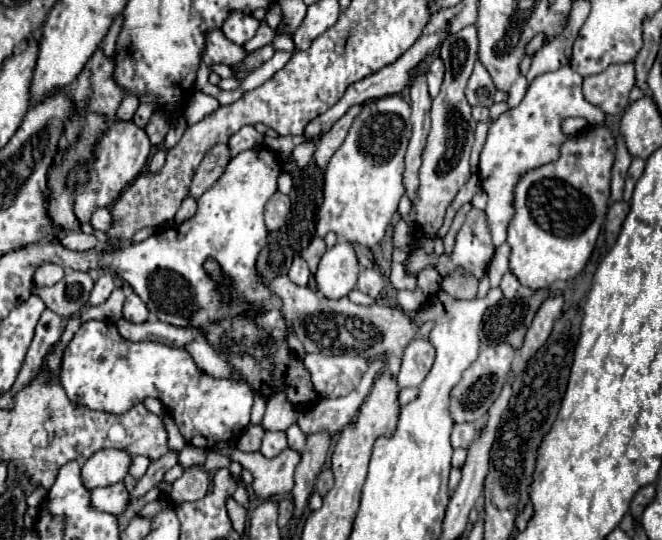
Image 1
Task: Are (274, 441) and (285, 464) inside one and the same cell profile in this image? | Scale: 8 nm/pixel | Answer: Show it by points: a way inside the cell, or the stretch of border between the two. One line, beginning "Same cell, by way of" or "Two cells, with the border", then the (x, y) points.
Two cells, with the border (259, 451), (263, 456), (265, 456), (265, 458), (273, 459), (275, 458), (275, 456), (281, 455), (281, 452), (284, 452), (288, 447)

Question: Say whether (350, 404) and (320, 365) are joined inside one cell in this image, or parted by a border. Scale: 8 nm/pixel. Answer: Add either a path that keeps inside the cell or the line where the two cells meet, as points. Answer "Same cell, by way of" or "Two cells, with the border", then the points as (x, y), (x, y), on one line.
Two cells, with the border (320, 399), (335, 399), (343, 396), (348, 396), (359, 385), (359, 382), (362, 380), (362, 377), (368, 372), (370, 361)

